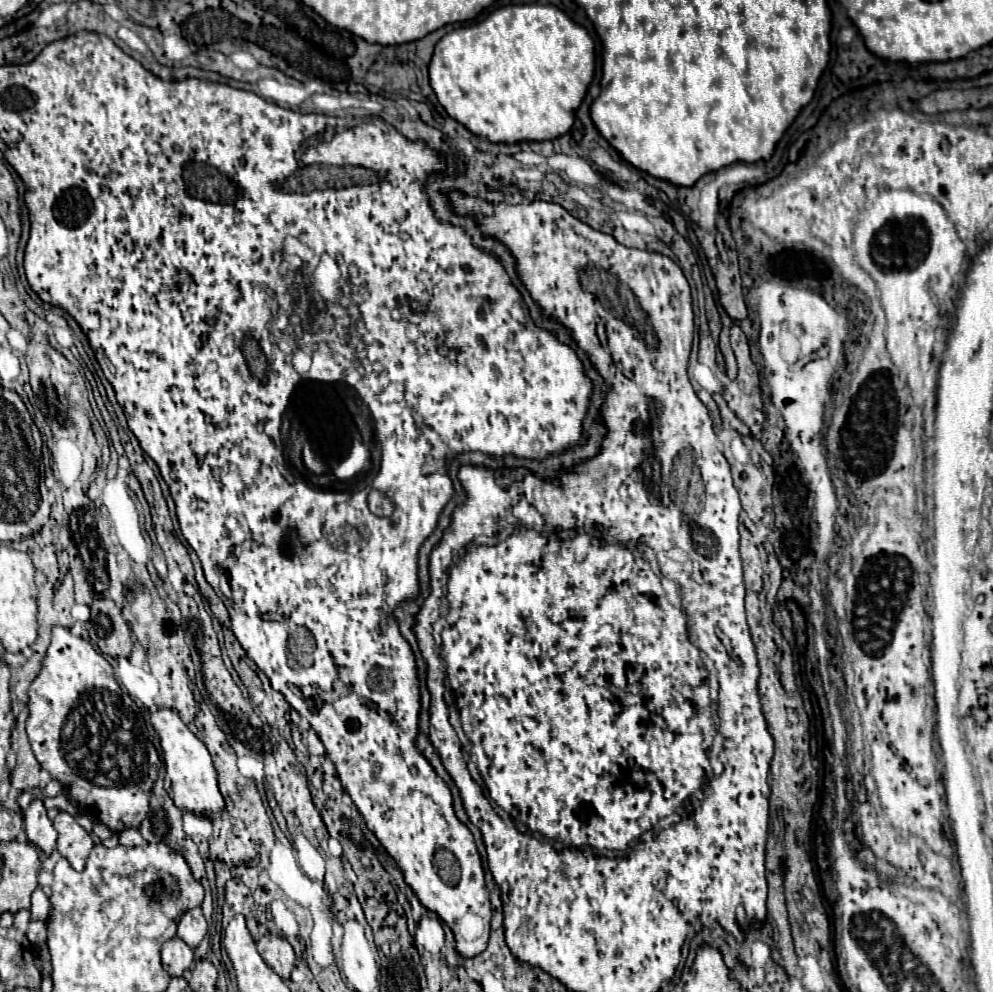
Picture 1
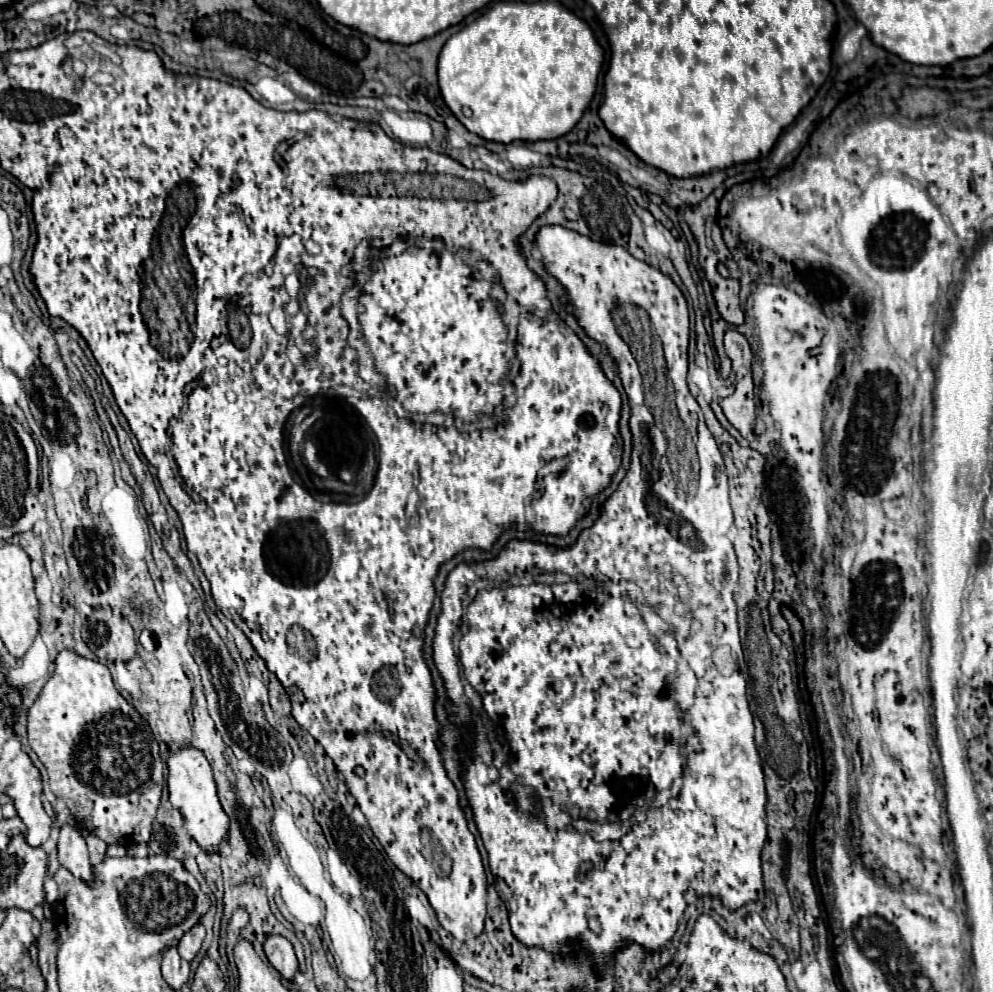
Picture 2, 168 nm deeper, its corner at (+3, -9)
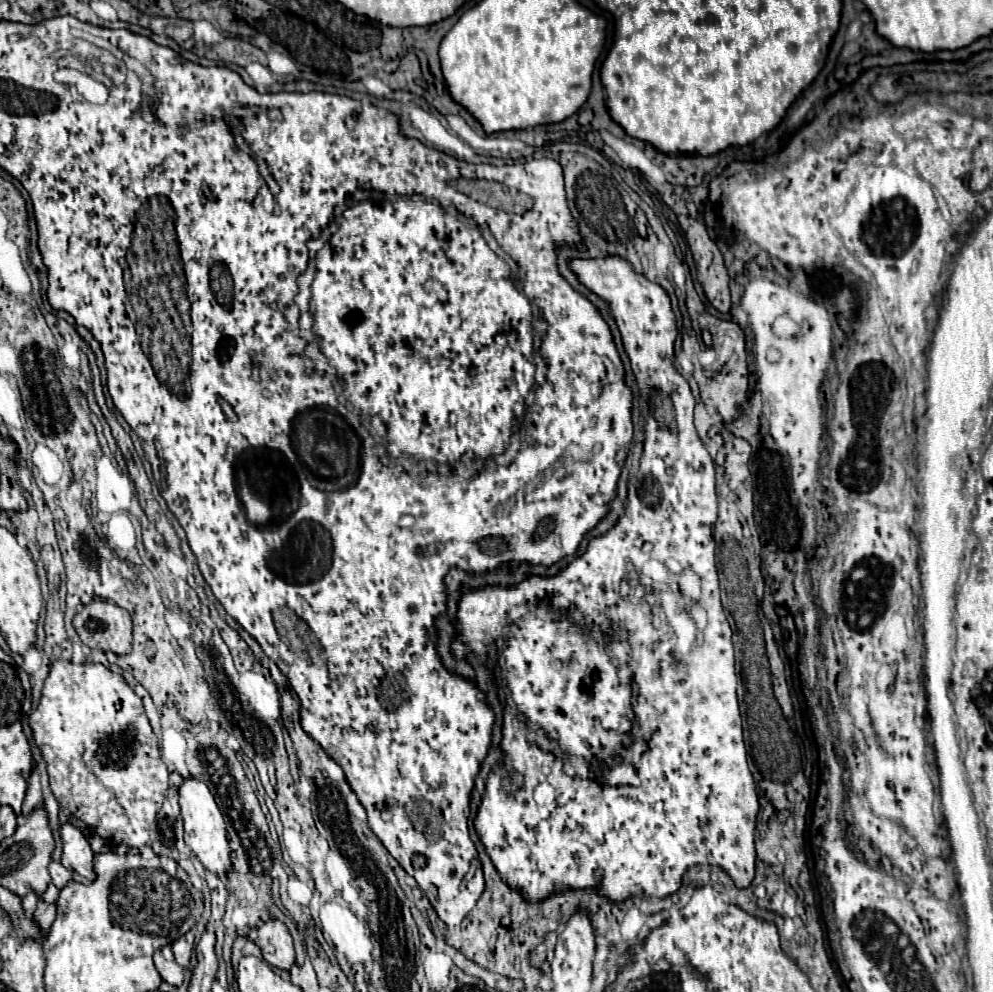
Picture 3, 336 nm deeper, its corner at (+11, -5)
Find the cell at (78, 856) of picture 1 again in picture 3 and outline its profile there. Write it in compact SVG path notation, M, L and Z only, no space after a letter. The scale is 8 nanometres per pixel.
M71 823L61 825L59 835L63 841L63 855L61 855L63 867L77 871L81 877L93 881L95 879L95 871L93 871L93 855L95 853L91 851L89 841Z

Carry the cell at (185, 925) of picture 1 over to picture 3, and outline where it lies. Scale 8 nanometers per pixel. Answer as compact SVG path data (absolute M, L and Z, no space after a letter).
M187 931L183 937L179 937L171 947L173 947L173 953L175 953L175 959L181 967L187 967L189 965L189 959L191 959L191 953L193 953L193 939L195 939L195 933L193 931Z

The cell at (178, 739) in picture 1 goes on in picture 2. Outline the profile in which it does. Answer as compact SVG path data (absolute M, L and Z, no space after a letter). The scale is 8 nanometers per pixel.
M183 747L179 751L169 751L169 799L175 809L185 819L187 833L197 841L197 845L207 853L219 853L229 831L229 817L225 815L211 773L211 765L199 749Z

